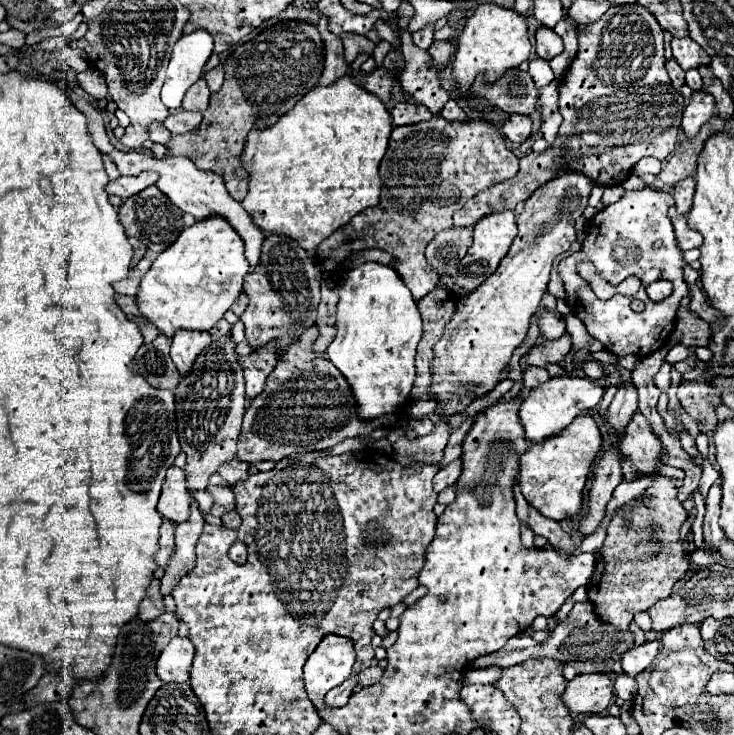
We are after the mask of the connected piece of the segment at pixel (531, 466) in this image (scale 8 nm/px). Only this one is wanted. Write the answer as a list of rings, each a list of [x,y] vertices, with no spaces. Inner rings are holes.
[[[576,416],[570,426],[560,434],[546,438],[544,442],[530,444],[520,456],[518,484],[530,506],[540,510],[544,516],[562,522],[576,516],[582,508],[582,488],[588,478],[588,470],[600,450],[600,434],[592,416]]]

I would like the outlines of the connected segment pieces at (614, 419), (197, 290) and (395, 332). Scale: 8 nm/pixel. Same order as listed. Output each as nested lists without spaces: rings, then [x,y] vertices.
[[[622,380],[618,384],[618,392],[616,392],[616,396],[606,412],[606,422],[614,428],[614,432],[618,436],[622,436],[624,428],[628,426],[628,422],[636,414],[636,410],[638,410],[636,388],[628,380]]]
[[[216,216],[196,222],[184,228],[178,240],[152,262],[150,272],[140,282],[136,306],[168,338],[178,330],[212,330],[238,300],[248,268],[244,244],[224,218]]]
[[[366,262],[350,270],[338,286],[338,334],[326,358],[342,372],[358,404],[360,420],[374,420],[406,404],[414,384],[414,356],[422,338],[422,320],[396,270]]]

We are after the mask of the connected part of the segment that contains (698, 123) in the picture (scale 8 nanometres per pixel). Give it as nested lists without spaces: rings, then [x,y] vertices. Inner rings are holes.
[[[694,92],[686,110],[684,110],[684,118],[682,118],[682,130],[686,134],[686,138],[694,138],[700,128],[716,114],[716,106],[712,96],[708,96],[706,92]]]

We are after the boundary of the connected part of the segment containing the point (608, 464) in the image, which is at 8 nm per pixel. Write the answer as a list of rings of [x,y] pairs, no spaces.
[[[608,448],[596,464],[592,486],[588,492],[588,508],[580,522],[580,532],[590,536],[602,524],[606,514],[606,504],[612,498],[614,488],[622,482],[622,464],[618,448]]]

